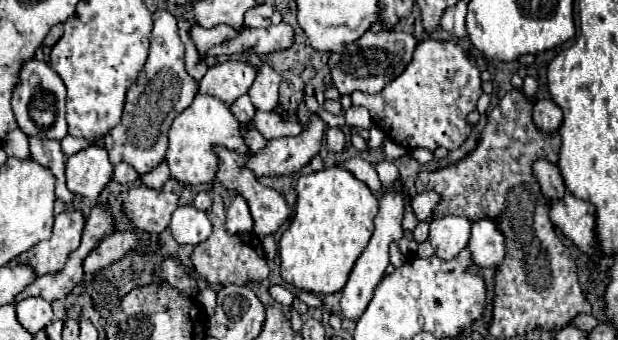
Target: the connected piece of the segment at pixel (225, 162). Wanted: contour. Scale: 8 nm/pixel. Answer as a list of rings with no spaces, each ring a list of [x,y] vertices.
[[[216,147],[214,149],[216,155],[220,157],[220,169],[218,169],[218,175],[216,175],[216,181],[222,183],[226,189],[234,189],[236,193],[244,195],[244,199],[248,201],[248,207],[250,207],[250,213],[252,213],[252,219],[254,219],[254,233],[264,239],[266,235],[274,235],[290,217],[292,217],[292,207],[288,205],[288,201],[282,197],[282,193],[278,193],[276,189],[272,187],[266,187],[262,185],[252,171],[248,171],[244,167],[244,161],[248,159],[248,155],[238,155],[234,151],[228,151],[228,149],[222,149],[222,147]]]

